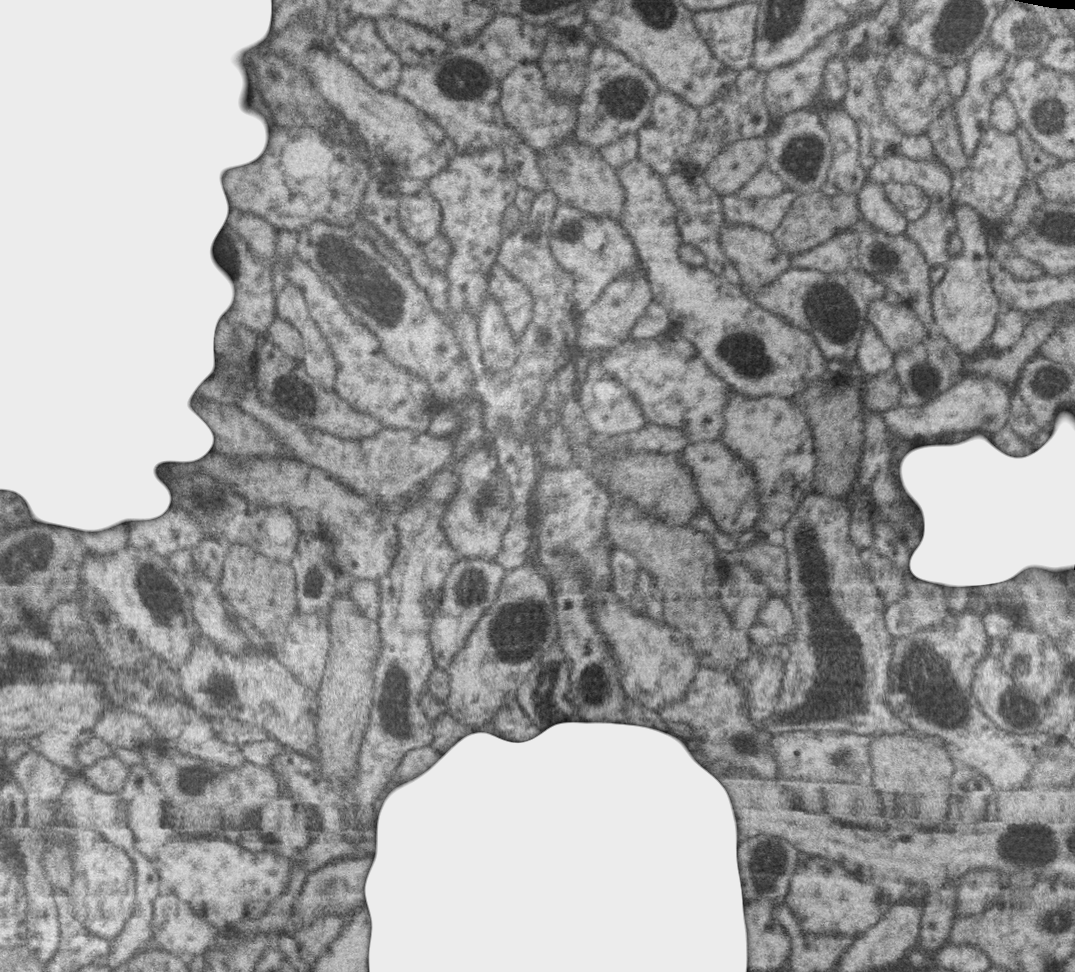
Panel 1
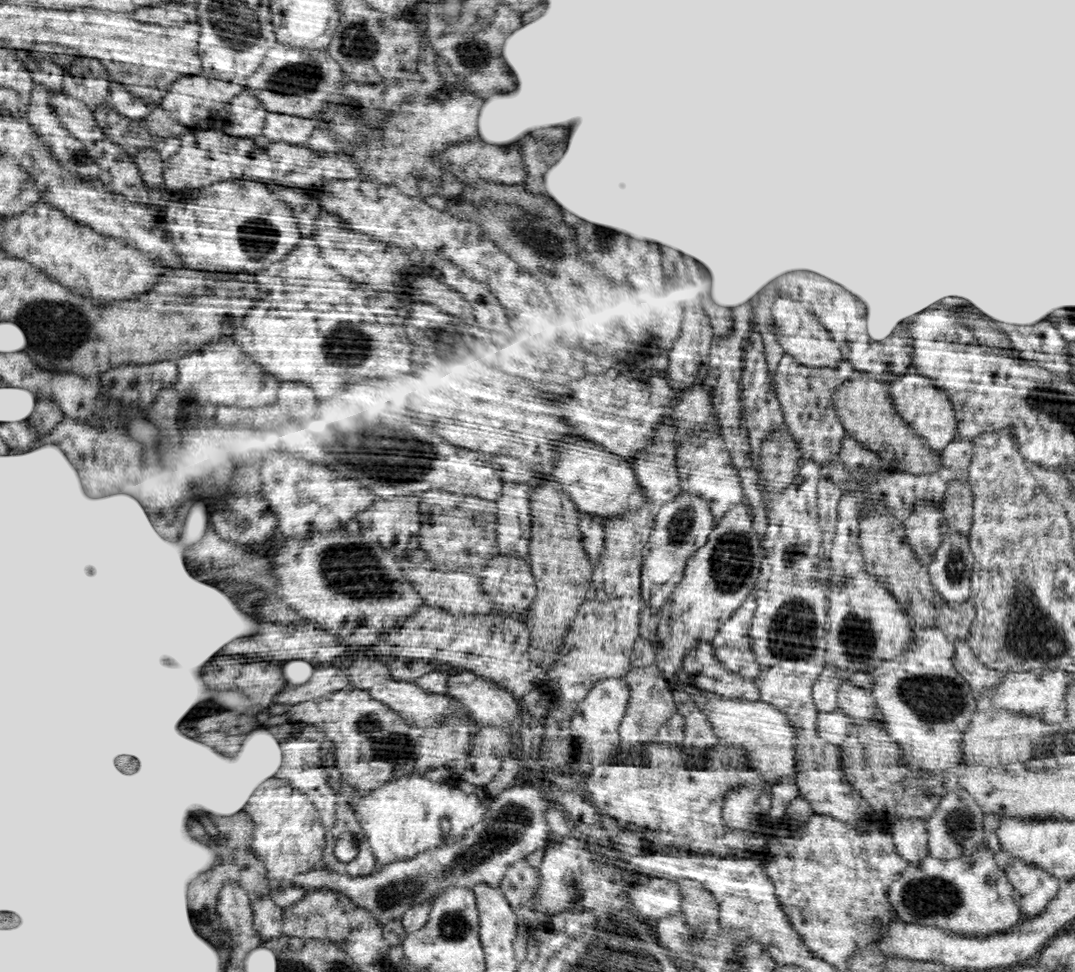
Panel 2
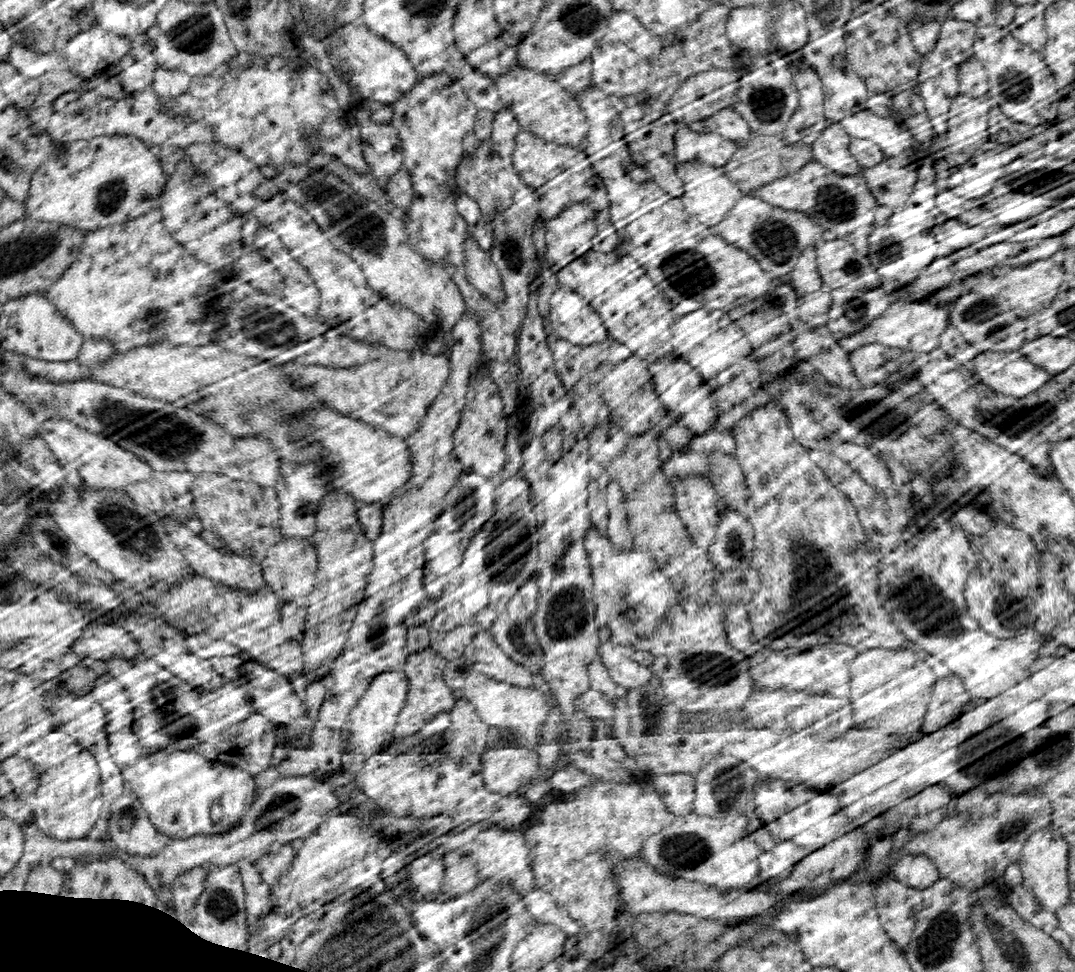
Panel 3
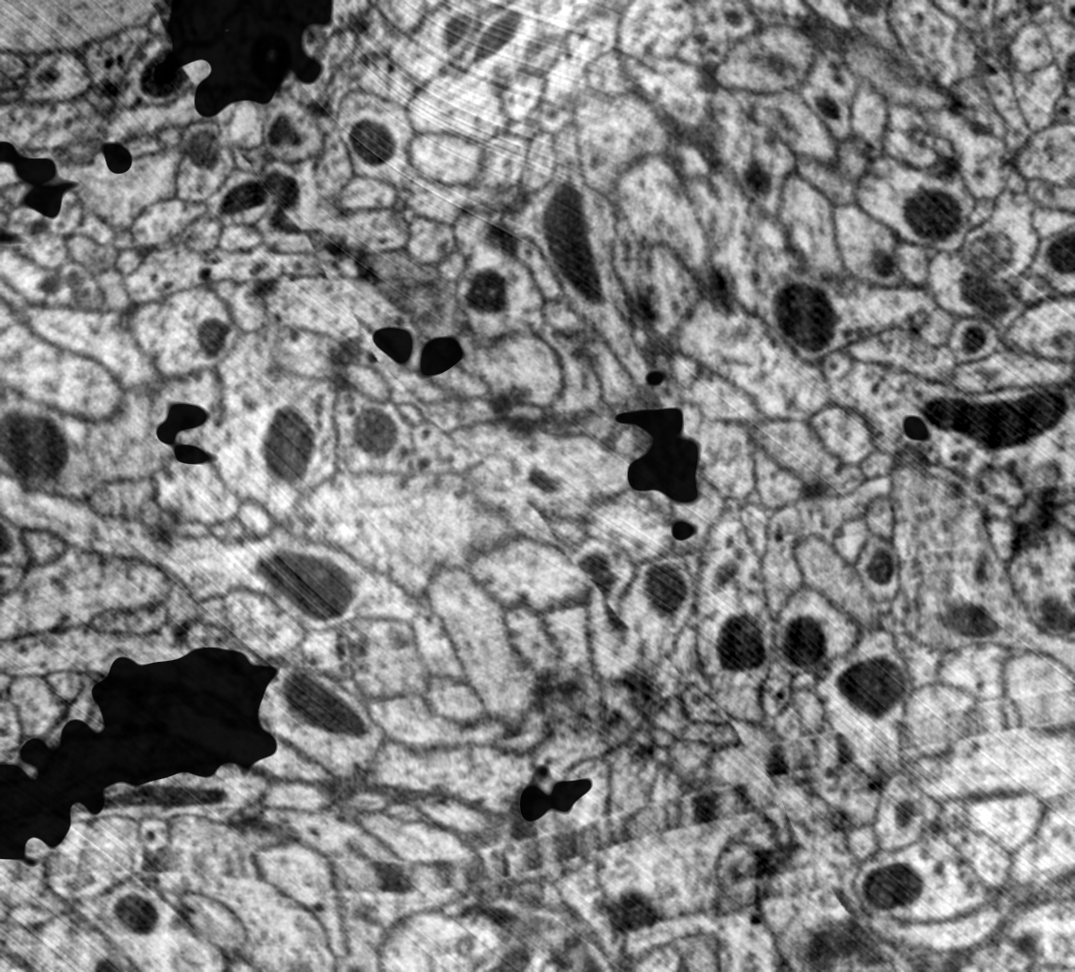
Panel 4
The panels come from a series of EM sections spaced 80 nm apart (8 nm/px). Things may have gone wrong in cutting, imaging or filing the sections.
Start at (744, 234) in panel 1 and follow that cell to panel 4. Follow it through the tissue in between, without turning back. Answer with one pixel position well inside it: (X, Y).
(807, 213)

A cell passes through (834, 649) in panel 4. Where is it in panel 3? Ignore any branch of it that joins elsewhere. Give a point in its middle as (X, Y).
(631, 594)

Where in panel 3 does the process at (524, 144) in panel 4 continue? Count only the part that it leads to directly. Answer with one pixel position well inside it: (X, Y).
(431, 123)

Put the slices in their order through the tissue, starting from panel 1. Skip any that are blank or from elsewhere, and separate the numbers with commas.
1, 3, 2, 4

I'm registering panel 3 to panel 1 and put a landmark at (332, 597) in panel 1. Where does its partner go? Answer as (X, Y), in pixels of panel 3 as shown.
(328, 516)

